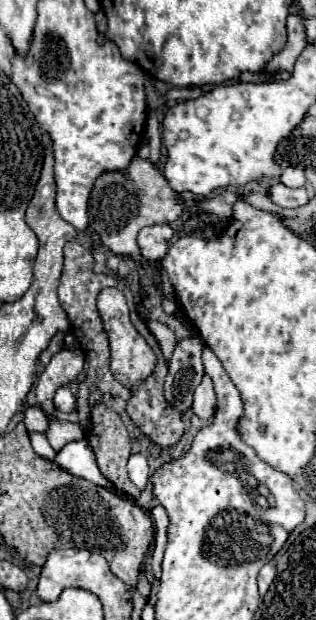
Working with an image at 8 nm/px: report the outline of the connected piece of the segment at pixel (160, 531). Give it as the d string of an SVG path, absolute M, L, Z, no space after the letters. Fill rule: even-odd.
M162 505L154 507L150 511L150 517L154 521L154 553L152 553L152 569L154 569L154 577L160 579L162 577L162 559L164 559L164 551L168 545L168 513Z

